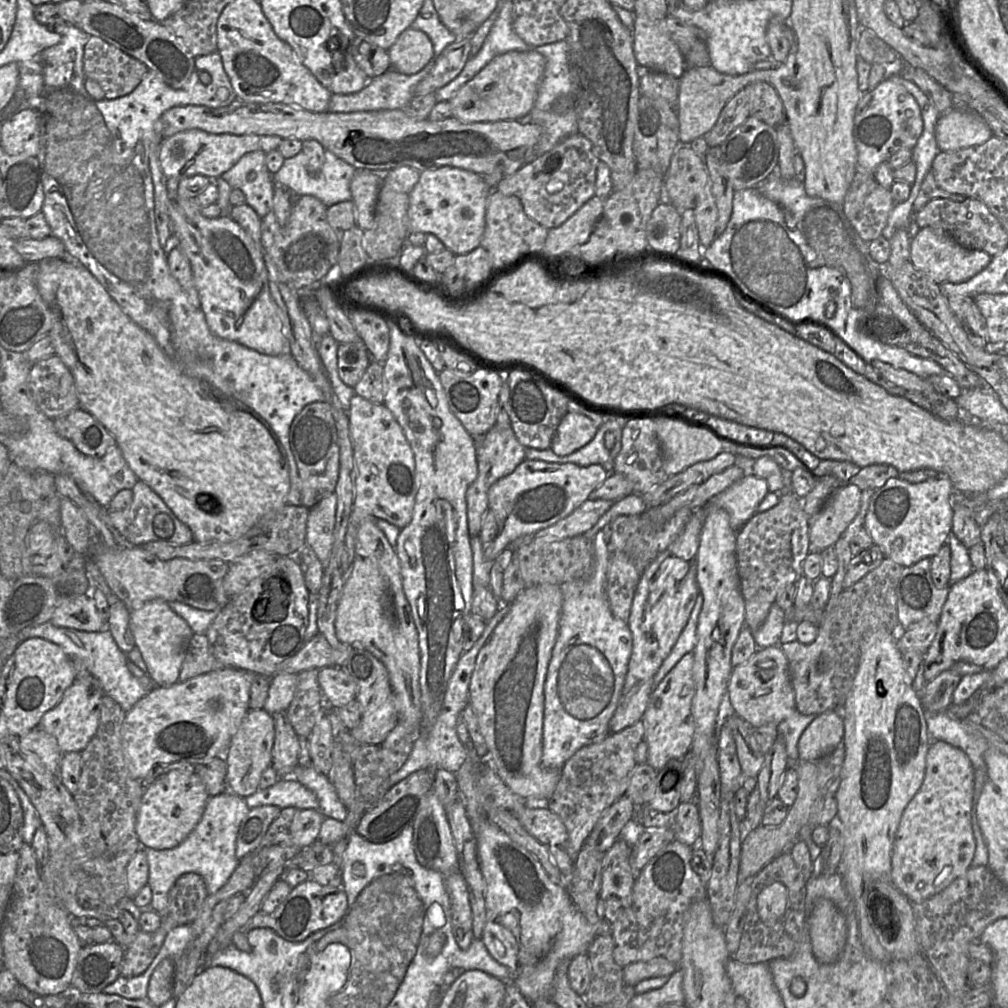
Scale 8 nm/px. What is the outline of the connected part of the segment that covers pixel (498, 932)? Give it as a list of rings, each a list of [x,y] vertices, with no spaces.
[[[488,817],[481,821],[476,840],[478,861],[486,883],[486,924],[482,940],[491,956],[513,972],[513,983],[532,1005],[541,999],[551,999],[559,964],[586,953],[596,936],[610,932],[611,924],[605,919],[590,923],[575,906],[566,886],[554,882],[530,851],[513,841]]]

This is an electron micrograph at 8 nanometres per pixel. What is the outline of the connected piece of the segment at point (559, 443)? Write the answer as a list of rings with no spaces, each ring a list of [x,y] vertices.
[[[567,412],[561,419],[550,449],[558,456],[567,456],[587,445],[598,428],[588,417]]]

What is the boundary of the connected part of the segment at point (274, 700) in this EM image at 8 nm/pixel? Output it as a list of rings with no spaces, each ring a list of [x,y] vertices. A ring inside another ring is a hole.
[[[278,672],[273,675],[263,709],[270,715],[285,713],[293,699],[296,683],[297,674]]]

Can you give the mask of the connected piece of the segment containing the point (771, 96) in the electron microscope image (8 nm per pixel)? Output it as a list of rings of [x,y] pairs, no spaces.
[[[756,82],[752,86],[750,116],[769,126],[776,127],[785,121],[785,111],[776,89],[767,82]]]

